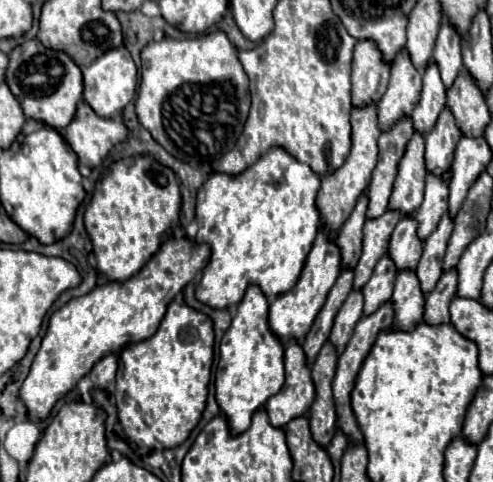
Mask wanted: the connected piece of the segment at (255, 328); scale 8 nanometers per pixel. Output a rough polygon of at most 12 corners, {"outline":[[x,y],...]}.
{"outline":[[249,287],[221,341],[215,399],[231,435],[283,387],[283,343]]}

